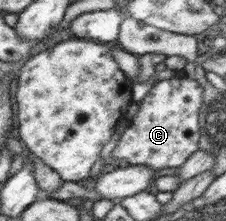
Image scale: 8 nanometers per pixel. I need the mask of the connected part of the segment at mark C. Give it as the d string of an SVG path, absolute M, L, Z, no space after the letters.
M174 73L171 78L157 80L149 89L147 94L138 102L138 110L133 117L127 120L119 140L117 140L111 155L107 160L125 162L127 166L143 166L152 170L165 168L179 168L197 150L200 136L197 112L201 103L202 89L192 79L179 79Z

